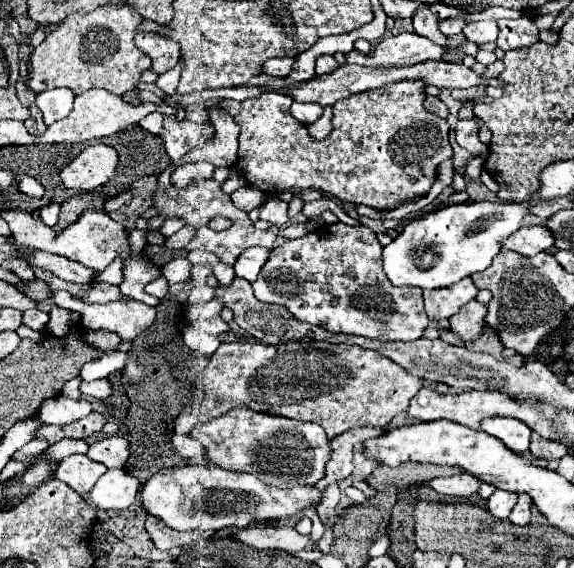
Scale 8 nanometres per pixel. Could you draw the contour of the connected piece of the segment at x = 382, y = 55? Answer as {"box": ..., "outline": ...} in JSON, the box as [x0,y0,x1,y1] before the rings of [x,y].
{"box":[347,31,479,67],"outline":[[[405,31],[389,39],[381,39],[371,55],[363,55],[359,51],[347,53],[347,63],[367,65],[367,67],[409,65],[425,59],[441,59],[443,53],[447,53],[449,49],[459,49],[465,55],[477,55],[479,45],[473,41],[463,41],[459,45],[453,45],[451,41],[447,41],[447,45],[437,45],[431,39],[425,39],[423,35]]]}

